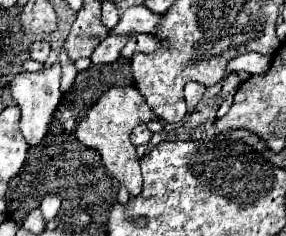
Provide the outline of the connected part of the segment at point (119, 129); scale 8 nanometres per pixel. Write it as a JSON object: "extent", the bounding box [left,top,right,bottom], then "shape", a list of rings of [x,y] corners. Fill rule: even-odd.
{"extent":[76,88,154,196],"shape":[[[110,88],[102,98],[86,112],[84,120],[76,128],[76,138],[80,138],[86,146],[100,152],[102,164],[106,174],[120,184],[124,184],[130,196],[138,196],[142,192],[142,174],[140,174],[140,160],[136,158],[136,148],[128,142],[128,134],[138,126],[154,120],[152,110],[144,102],[144,96],[134,88]]]}

